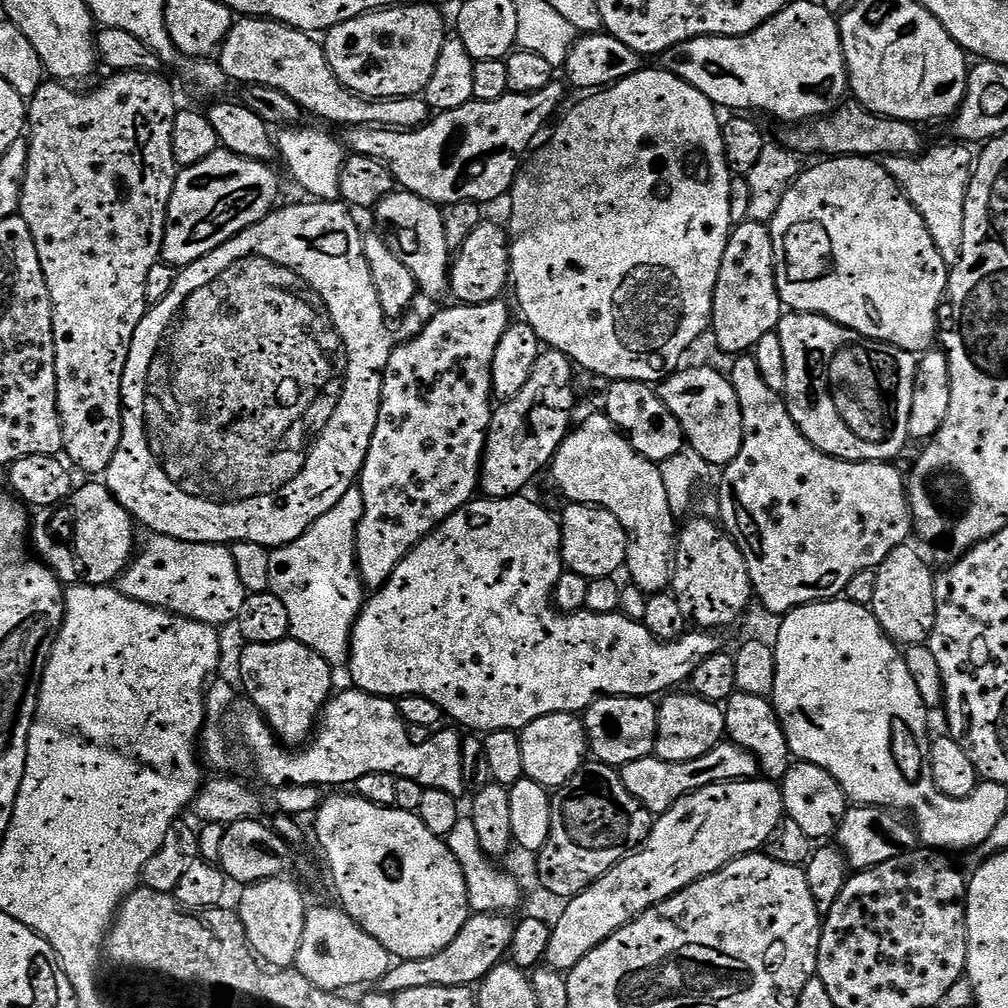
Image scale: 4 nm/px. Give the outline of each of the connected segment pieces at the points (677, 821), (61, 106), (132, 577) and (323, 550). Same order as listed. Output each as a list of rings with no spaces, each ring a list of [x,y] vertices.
[[[767,778],[727,780],[725,784],[711,784],[700,792],[691,792],[670,811],[659,813],[641,847],[635,852],[629,852],[585,892],[580,892],[565,903],[568,905],[552,924],[550,946],[544,955],[547,967],[557,968],[565,974],[571,972],[574,966],[578,966],[578,962],[582,962],[582,958],[586,958],[586,954],[590,954],[590,950],[606,942],[606,938],[610,938],[622,926],[626,926],[655,904],[661,904],[666,898],[678,894],[695,880],[722,870],[731,860],[761,851],[770,834],[774,834],[774,826],[778,826],[782,819],[785,819],[785,814],[780,785]]]
[[[118,72],[109,77],[105,84],[98,85],[93,92],[88,93],[75,92],[72,89],[75,87],[64,82],[45,82],[30,97],[30,103],[26,108],[28,165],[18,213],[26,222],[26,226],[30,226],[30,234],[38,250],[38,262],[42,266],[46,286],[52,295],[52,325],[54,326],[54,354],[56,355],[56,405],[62,422],[63,455],[73,465],[76,463],[82,471],[97,472],[97,474],[108,471],[110,462],[118,450],[118,442],[122,438],[124,429],[124,403],[120,397],[122,374],[126,370],[126,358],[130,354],[130,342],[134,338],[134,330],[138,330],[145,312],[150,307],[147,288],[148,275],[151,274],[156,260],[158,264],[161,259],[160,247],[164,244],[168,203],[178,175],[178,165],[174,158],[174,146],[172,145],[174,118],[178,105],[175,104],[176,96],[172,93],[167,78],[160,72]]]
[[[155,534],[147,538],[149,540],[139,545],[138,551],[132,557],[132,563],[120,577],[118,581],[120,591],[143,604],[165,608],[176,616],[185,616],[203,624],[221,626],[220,624],[228,624],[231,620],[232,623],[239,621],[246,593],[242,586],[242,578],[238,576],[238,566],[234,566],[231,547],[223,544],[182,542],[178,538]]]
[[[353,486],[342,494],[342,502],[318,518],[294,542],[271,549],[270,590],[282,598],[286,614],[290,614],[291,639],[310,646],[333,666],[344,666],[348,662],[348,647],[352,645],[352,628],[366,603],[366,585],[360,578],[360,567],[356,564],[356,535],[364,517],[364,503],[359,487]]]

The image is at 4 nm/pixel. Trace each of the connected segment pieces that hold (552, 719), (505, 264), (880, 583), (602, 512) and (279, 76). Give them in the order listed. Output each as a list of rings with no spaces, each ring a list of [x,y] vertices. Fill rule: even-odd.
[[[574,712],[546,714],[530,722],[530,726],[526,726],[519,733],[519,737],[522,742],[522,766],[525,777],[549,790],[560,788],[567,780],[574,778],[574,774],[584,767],[589,755],[584,721]]]
[[[488,218],[481,219],[478,226],[474,226],[474,230],[470,230],[470,238],[466,238],[466,242],[462,244],[459,250],[455,253],[454,259],[450,264],[450,292],[451,295],[456,295],[455,298],[461,304],[485,304],[486,302],[494,302],[501,299],[505,294],[504,291],[509,291],[510,281],[512,279],[512,245],[510,243],[510,233],[503,223],[495,224],[494,221],[488,220]]]
[[[911,543],[898,545],[880,563],[880,567],[875,569],[874,598],[870,605],[870,611],[876,617],[876,621],[880,623],[880,628],[900,646],[925,643],[932,633],[936,617],[936,576],[928,569],[927,562],[920,557],[919,550],[912,547]]]
[[[569,503],[564,513],[559,513],[560,554],[569,569],[597,580],[603,576],[615,577],[616,571],[625,567],[628,559],[628,535],[622,530],[622,522],[610,514],[610,510],[597,508],[594,504]]]
[[[240,18],[235,21],[230,34],[224,40],[218,53],[218,63],[222,70],[226,70],[229,81],[240,83],[240,86],[261,84],[270,86],[274,90],[282,90],[286,98],[294,98],[301,113],[317,116],[325,125],[337,124],[340,130],[349,128],[421,128],[430,119],[430,109],[423,95],[419,96],[392,96],[389,100],[358,96],[342,83],[330,70],[330,62],[324,53],[323,43],[315,35],[299,32],[288,24],[280,24],[276,20],[263,18]]]

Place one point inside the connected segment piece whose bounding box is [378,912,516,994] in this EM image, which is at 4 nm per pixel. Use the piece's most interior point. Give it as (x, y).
(485, 940)

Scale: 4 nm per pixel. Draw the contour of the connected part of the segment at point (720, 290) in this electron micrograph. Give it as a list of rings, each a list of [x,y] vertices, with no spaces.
[[[744,220],[733,227],[726,254],[722,254],[722,266],[718,266],[710,336],[728,358],[743,356],[755,350],[766,334],[776,331],[781,315],[771,227],[757,220]]]

